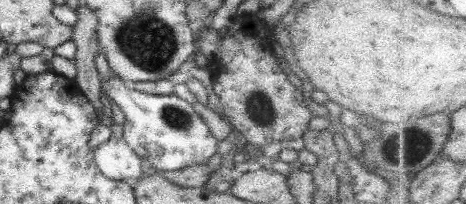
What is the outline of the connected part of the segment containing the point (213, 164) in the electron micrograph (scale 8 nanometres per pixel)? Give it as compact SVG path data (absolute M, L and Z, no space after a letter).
M215 154L213 157L209 157L205 163L185 167L179 171L163 171L161 175L167 181L171 181L171 184L186 188L199 188L207 184L213 173L219 170L219 166L221 166L221 154Z

